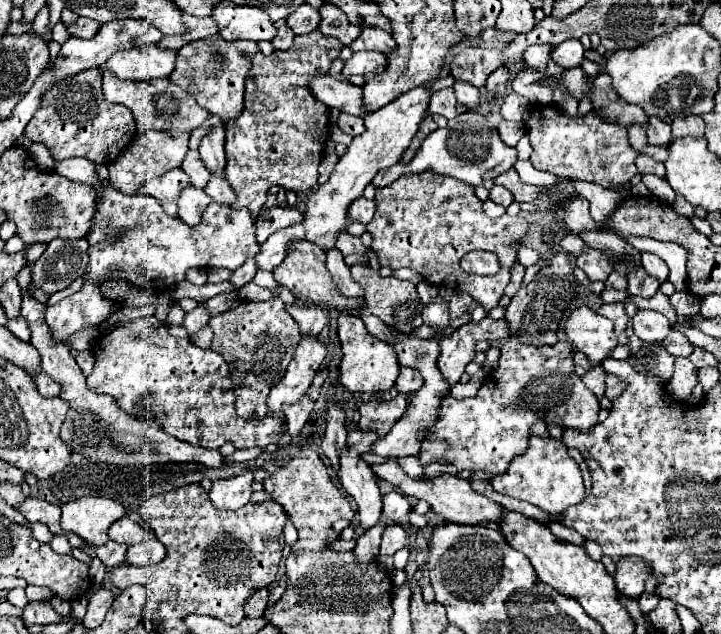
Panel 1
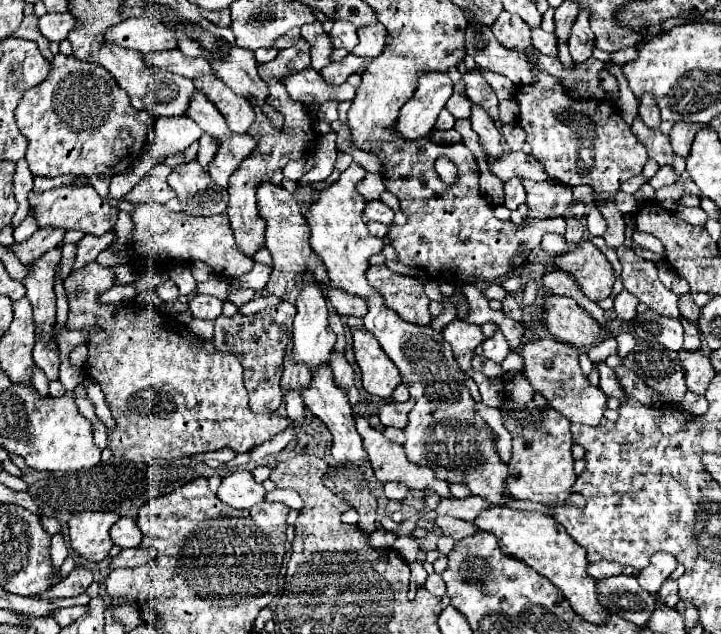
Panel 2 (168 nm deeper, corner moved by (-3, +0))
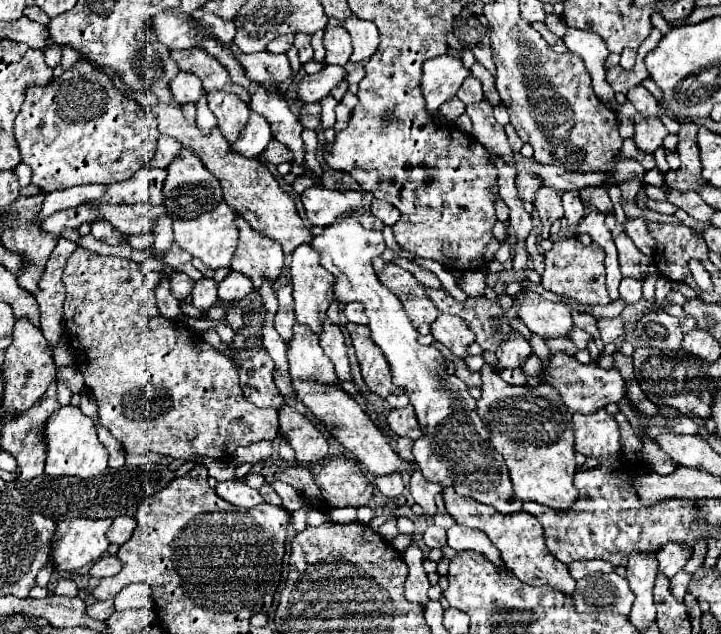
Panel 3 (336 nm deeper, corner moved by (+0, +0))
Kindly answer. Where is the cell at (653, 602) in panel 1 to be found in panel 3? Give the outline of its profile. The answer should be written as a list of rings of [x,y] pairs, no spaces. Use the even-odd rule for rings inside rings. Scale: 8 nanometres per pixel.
[[[678,572],[678,574],[670,580],[670,592],[672,592],[672,596],[676,596],[678,600],[682,600],[682,598],[684,598],[684,594],[686,594],[686,588],[688,588],[690,578],[692,578],[690,574]]]

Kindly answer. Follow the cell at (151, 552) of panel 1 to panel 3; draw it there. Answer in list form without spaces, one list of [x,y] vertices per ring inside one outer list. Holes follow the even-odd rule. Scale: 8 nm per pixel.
[[[106,556],[100,558],[92,568],[90,568],[90,576],[96,578],[106,578],[106,576],[114,576],[118,574],[122,568],[122,560],[118,560],[118,556]]]

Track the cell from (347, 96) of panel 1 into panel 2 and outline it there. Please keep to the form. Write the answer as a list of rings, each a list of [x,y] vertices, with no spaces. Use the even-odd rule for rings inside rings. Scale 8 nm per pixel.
[[[313,68],[289,72],[281,78],[281,84],[285,86],[291,100],[297,100],[301,104],[323,104],[327,100],[353,100],[355,88],[351,84],[341,84],[339,88],[327,88],[323,84],[323,78]]]

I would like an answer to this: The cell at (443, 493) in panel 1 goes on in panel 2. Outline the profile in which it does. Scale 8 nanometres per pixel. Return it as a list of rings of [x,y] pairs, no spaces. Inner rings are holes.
[[[355,416],[355,426],[357,426],[357,432],[361,434],[363,438],[363,448],[367,452],[367,460],[375,472],[375,478],[379,482],[389,482],[389,480],[399,480],[403,484],[407,484],[411,490],[421,490],[423,492],[423,486],[429,486],[433,488],[441,498],[449,498],[449,484],[443,482],[443,480],[437,480],[435,474],[431,472],[431,468],[427,466],[421,466],[421,464],[415,464],[407,458],[405,450],[401,444],[395,444],[395,442],[389,442],[381,430],[375,430],[363,416]]]

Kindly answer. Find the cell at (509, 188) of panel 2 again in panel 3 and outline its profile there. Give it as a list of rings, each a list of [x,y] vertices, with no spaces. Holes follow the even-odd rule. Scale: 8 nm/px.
[[[520,170],[516,176],[516,188],[520,192],[520,200],[524,202],[532,202],[534,200],[534,192],[542,186],[542,182],[528,170]]]

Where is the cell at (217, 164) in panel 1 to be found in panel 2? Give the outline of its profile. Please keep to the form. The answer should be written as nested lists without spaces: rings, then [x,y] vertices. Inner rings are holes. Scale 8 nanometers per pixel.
[[[195,92],[191,96],[189,108],[187,108],[187,116],[193,118],[205,132],[213,134],[219,142],[223,142],[229,136],[229,128],[227,128],[223,116],[209,102],[209,98],[205,94],[201,94],[201,92]]]

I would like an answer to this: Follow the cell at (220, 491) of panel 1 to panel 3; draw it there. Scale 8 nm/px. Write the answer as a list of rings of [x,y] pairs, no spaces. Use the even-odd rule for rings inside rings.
[[[248,464],[236,468],[236,478],[234,480],[226,480],[226,482],[218,482],[216,494],[222,500],[226,500],[226,502],[230,502],[230,504],[234,504],[238,508],[254,508],[256,504],[262,504],[264,498],[260,496],[260,492],[250,488],[242,480],[246,474],[248,474]]]

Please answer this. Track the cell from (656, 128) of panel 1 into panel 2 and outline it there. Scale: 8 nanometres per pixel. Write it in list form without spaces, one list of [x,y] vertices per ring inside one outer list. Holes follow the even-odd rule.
[[[641,94],[641,96],[637,96],[637,102],[639,102],[639,116],[641,116],[641,120],[649,128],[659,128],[661,118],[659,118],[659,108],[657,108],[653,96],[651,94]]]

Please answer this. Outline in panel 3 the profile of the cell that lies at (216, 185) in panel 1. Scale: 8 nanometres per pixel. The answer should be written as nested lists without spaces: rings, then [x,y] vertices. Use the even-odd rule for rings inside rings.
[[[252,112],[248,124],[240,132],[240,138],[236,142],[232,142],[230,148],[232,148],[232,152],[240,152],[242,156],[256,158],[268,146],[270,138],[272,138],[272,134],[270,134],[270,128],[268,128],[268,122],[264,120],[264,116]]]

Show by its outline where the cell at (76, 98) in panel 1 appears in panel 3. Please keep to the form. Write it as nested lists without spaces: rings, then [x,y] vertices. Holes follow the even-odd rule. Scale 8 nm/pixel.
[[[78,60],[60,78],[50,80],[44,86],[30,86],[20,114],[14,120],[14,138],[18,142],[22,162],[32,168],[32,184],[44,192],[78,184],[114,184],[128,180],[154,158],[158,136],[156,116],[136,104],[130,96],[124,96],[124,92],[114,86],[114,80],[88,60]]]

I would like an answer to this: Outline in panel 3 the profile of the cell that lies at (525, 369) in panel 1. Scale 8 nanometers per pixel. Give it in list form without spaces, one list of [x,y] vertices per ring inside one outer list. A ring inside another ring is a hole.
[[[558,352],[558,354],[554,354],[550,358],[548,368],[544,370],[544,380],[546,380],[546,384],[550,384],[562,396],[568,412],[584,414],[584,416],[604,408],[610,402],[618,402],[626,394],[624,380],[620,378],[620,374],[614,368],[612,370],[604,370],[604,368],[600,368],[594,362],[582,364],[574,356],[564,354],[564,352]]]

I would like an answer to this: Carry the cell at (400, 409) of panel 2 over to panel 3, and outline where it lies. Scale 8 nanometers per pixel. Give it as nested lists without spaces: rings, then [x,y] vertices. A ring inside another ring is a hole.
[[[408,404],[404,408],[396,408],[386,416],[386,422],[390,430],[398,436],[408,436],[410,440],[418,440],[422,436],[422,430],[418,426],[418,420],[414,416],[414,408]]]

